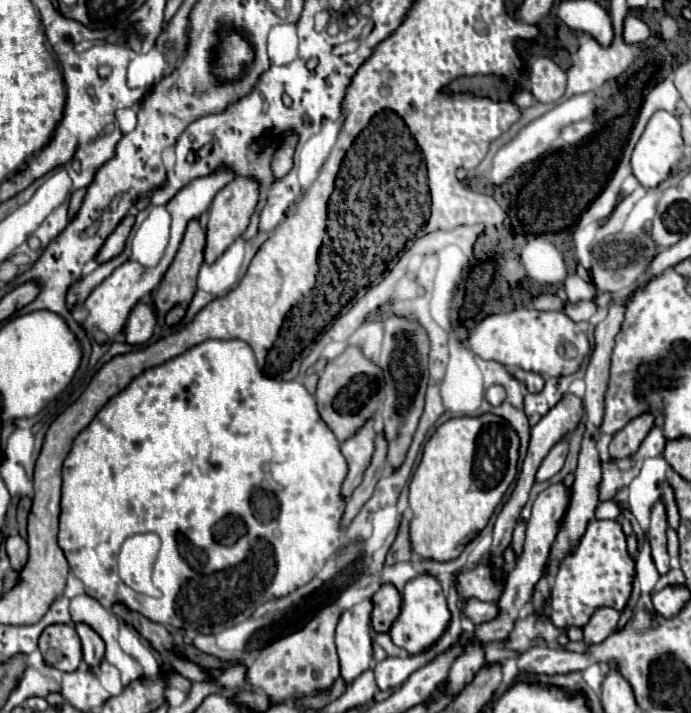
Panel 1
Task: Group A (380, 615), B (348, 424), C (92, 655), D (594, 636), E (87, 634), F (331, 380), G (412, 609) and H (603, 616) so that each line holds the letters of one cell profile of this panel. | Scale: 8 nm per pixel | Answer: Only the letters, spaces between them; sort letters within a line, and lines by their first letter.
A
B F
C E
D H
G

